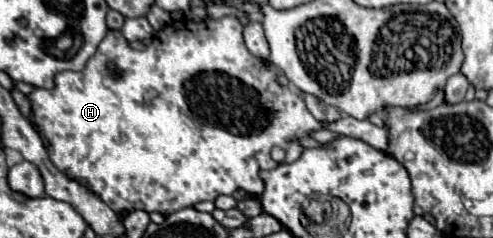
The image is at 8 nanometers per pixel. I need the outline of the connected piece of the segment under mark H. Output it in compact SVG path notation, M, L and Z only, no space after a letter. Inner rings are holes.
M221 17L221 19L203 19L203 21L193 21L193 19L181 19L181 21L171 21L165 25L161 31L157 31L151 39L149 45L143 49L131 49L123 35L119 31L109 31L107 37L101 41L97 53L87 61L85 69L79 73L65 71L55 77L55 87L53 89L35 89L29 99L31 99L31 111L33 111L33 121L39 125L41 135L47 137L49 141L49 157L53 165L67 177L75 177L75 181L83 181L91 193L99 193L119 217L123 217L121 211L133 213L133 211L145 211L145 213L161 213L163 217L183 209L183 207L193 207L201 201L215 201L219 195L233 195L237 189L247 191L251 197L259 199L263 195L263 179L259 177L259 171L275 169L277 163L271 159L269 151L271 147L281 147L285 149L287 157L285 163L293 163L301 157L305 147L299 143L301 137L309 137L313 131L325 129L321 121L317 121L305 101L299 97L299 93L287 85L281 85L277 81L277 71L269 69L271 65L259 57L255 57L245 41L243 41L243 23L237 17ZM109 65L115 65L115 71L109 69ZM111 193L117 197L117 203L111 203Z

